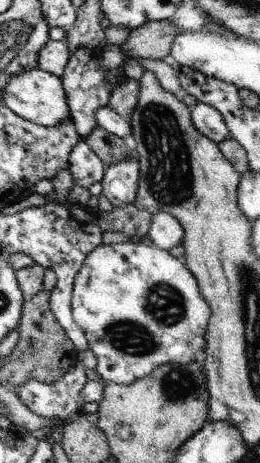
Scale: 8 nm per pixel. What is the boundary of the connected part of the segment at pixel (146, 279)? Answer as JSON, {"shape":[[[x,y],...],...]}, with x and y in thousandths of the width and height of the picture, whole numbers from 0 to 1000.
{"shape":[[[504,516],[454,527],[381,527],[327,553],[288,592],[269,661],[281,693],[319,713],[338,749],[373,775],[365,799],[392,819],[388,827],[496,832],[573,810],[604,790],[727,784],[777,767],[796,657],[700,562],[588,527],[554,529]]]}

